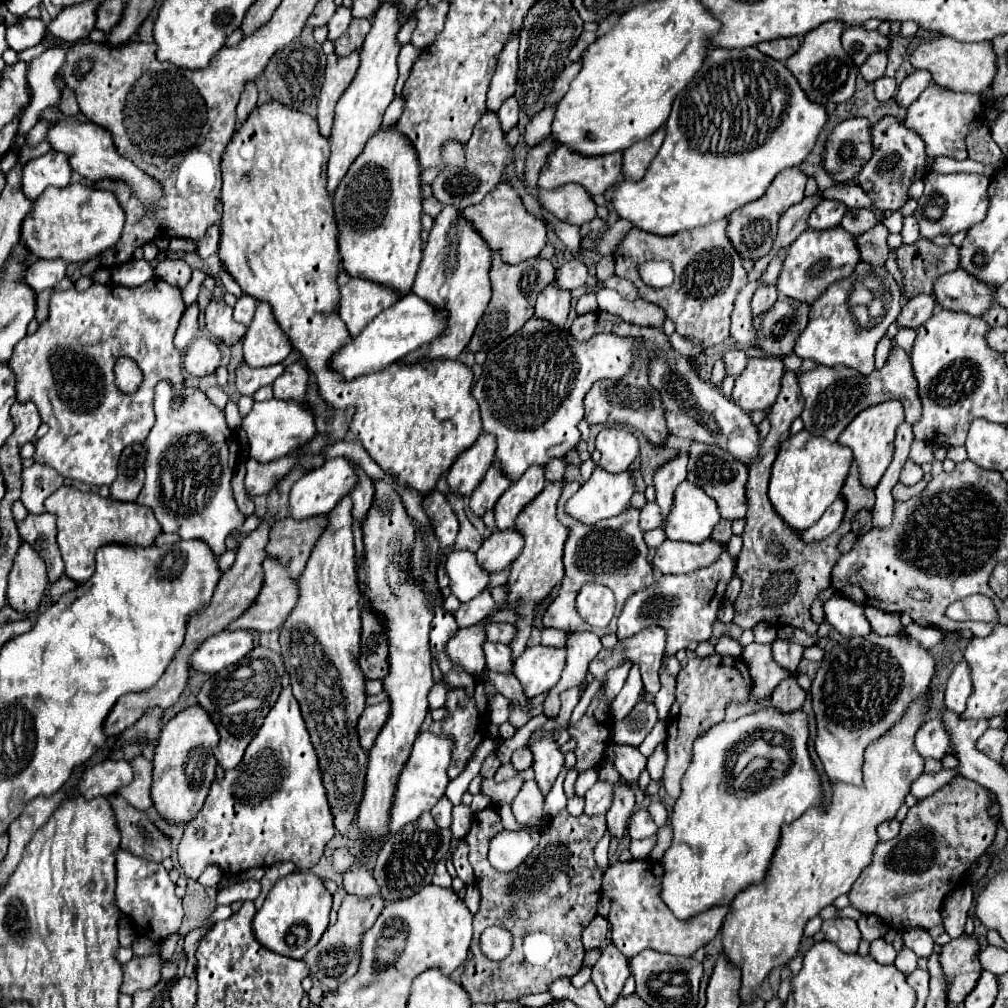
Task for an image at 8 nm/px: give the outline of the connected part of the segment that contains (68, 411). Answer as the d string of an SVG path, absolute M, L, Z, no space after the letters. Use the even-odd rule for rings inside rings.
M157 276L135 288L111 282L93 284L85 292L77 292L75 288L55 292L51 296L47 320L39 326L35 334L25 336L15 346L13 356L9 360L9 368L17 378L17 400L31 400L37 406L41 420L49 426L49 432L35 442L33 460L59 470L59 474L63 474L65 478L75 478L97 488L111 486L117 478L117 464L123 448L145 442L147 434L151 432L151 426L155 424L153 388L157 386L157 382L169 378L175 388L183 384L181 352L173 346L175 330L183 312L185 304L181 300L181 290ZM121 356L135 360L139 370L143 372L143 380L135 394L125 394L115 386L113 366ZM57 382L61 384L61 392L65 386L67 400L61 398Z

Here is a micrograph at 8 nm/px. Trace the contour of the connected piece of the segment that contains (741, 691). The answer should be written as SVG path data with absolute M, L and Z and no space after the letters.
M719 654L707 658L693 658L677 674L677 698L667 716L667 764L663 786L667 794L675 800L681 794L681 778L691 764L691 746L699 734L707 732L725 716L727 702L747 700L751 694L751 676L745 668L745 662L739 658L723 658Z

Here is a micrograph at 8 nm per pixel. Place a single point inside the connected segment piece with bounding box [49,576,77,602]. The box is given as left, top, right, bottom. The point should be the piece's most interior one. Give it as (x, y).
(65, 584)

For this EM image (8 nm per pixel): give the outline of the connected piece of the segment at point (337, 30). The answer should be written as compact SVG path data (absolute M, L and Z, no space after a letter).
M339 6L337 8L337 12L333 14L333 18L327 22L327 28L329 28L329 34L327 34L327 38L333 42L333 40L337 40L347 28L349 28L349 24L351 24L351 20L353 20L353 16L351 16L351 10L349 8L343 8L343 6Z

